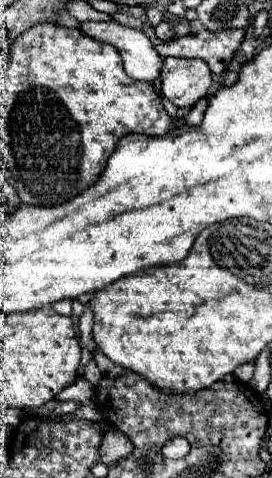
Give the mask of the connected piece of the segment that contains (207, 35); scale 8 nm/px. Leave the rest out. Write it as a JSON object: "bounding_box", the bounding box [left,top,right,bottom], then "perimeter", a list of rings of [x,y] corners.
{"bounding_box":[157,30,245,74],"perimeter":[[[203,30],[195,36],[177,38],[171,44],[159,44],[157,52],[161,58],[167,56],[201,58],[209,64],[213,74],[223,74],[235,50],[243,42],[243,36],[245,36],[243,30],[221,30],[221,32]]]}

